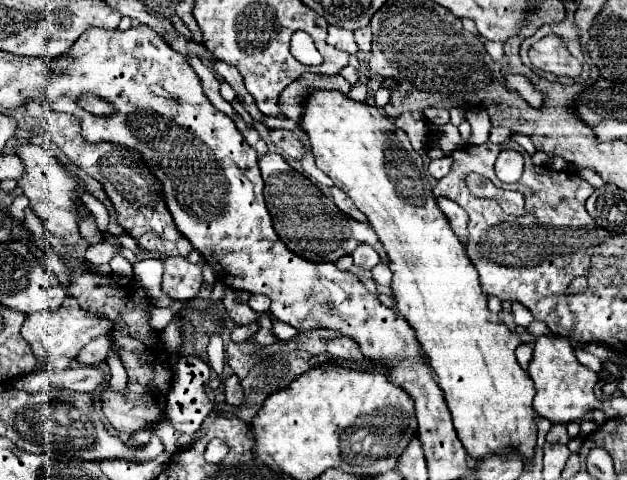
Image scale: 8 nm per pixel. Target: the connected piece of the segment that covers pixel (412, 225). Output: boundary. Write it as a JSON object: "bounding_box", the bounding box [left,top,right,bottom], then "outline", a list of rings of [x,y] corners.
{"bounding_box":[299,90,537,460],"outline":[[[311,90],[309,98],[303,102],[299,122],[309,136],[315,164],[355,202],[377,232],[391,260],[391,292],[395,294],[397,310],[411,324],[423,346],[429,366],[437,376],[437,384],[445,394],[457,436],[469,456],[473,460],[481,460],[491,454],[499,454],[507,446],[515,446],[521,450],[523,460],[533,458],[537,438],[533,410],[535,388],[533,380],[515,360],[515,348],[519,344],[528,344],[533,336],[529,333],[513,336],[511,330],[499,322],[497,314],[487,310],[487,298],[481,292],[477,270],[465,256],[461,240],[457,240],[449,222],[435,204],[421,154],[413,150],[407,134],[395,126],[395,118],[389,118],[377,106],[351,100],[339,90]]]}

